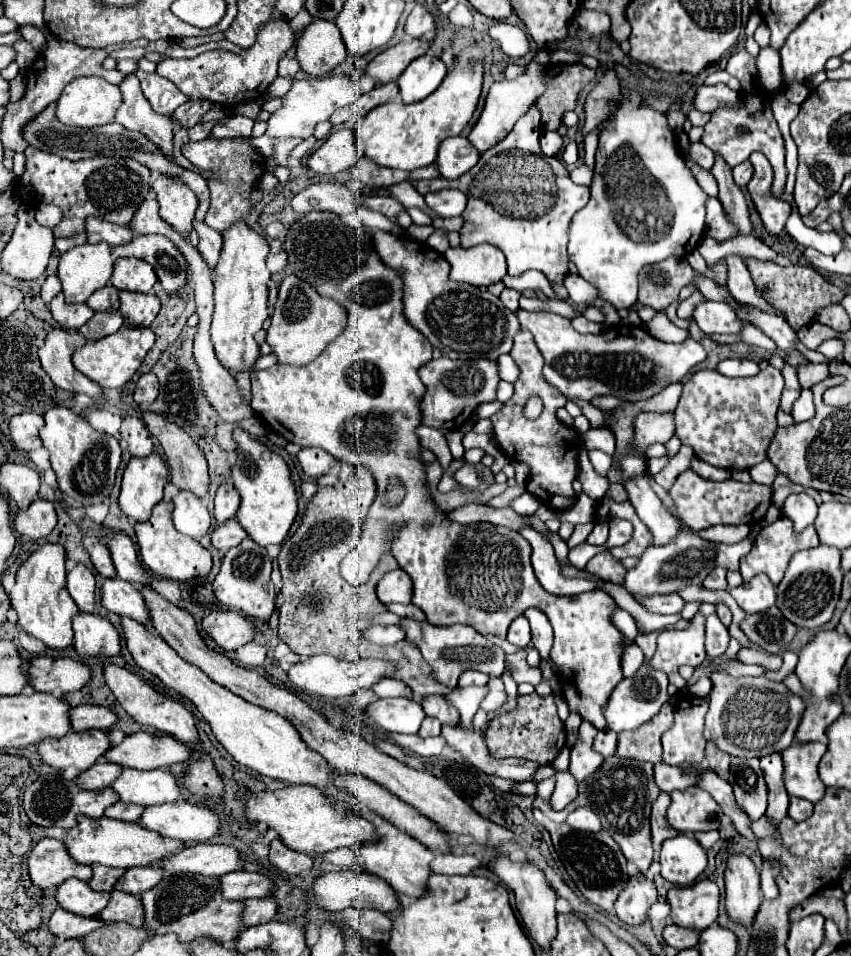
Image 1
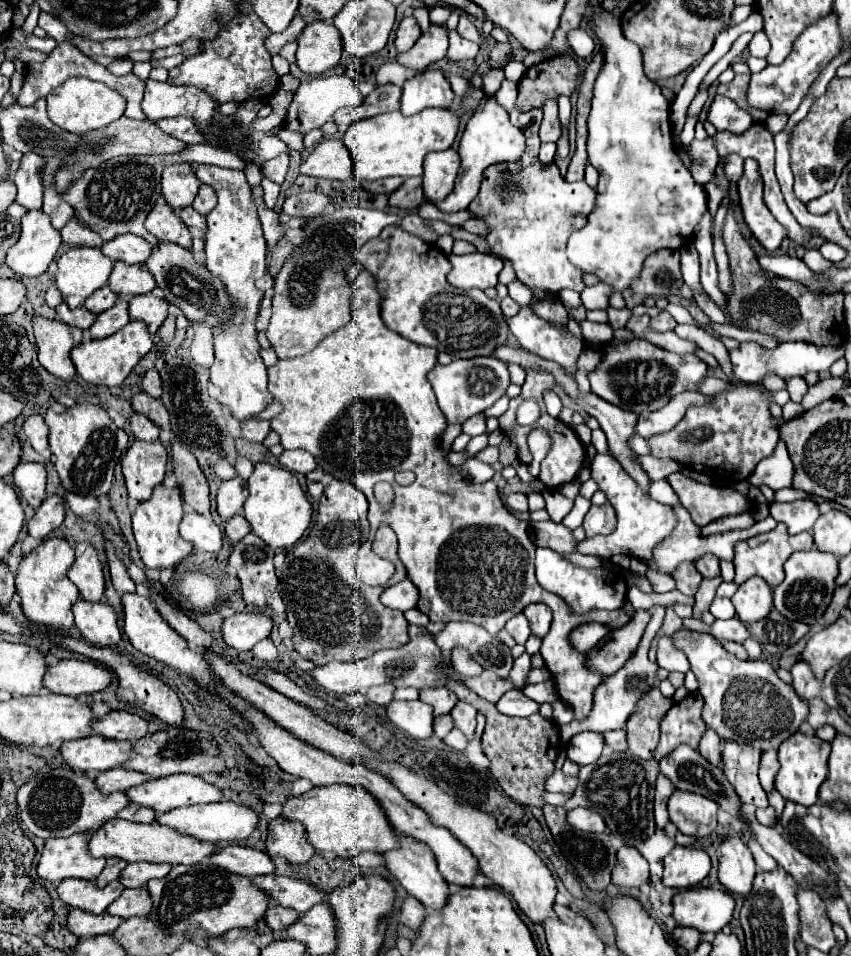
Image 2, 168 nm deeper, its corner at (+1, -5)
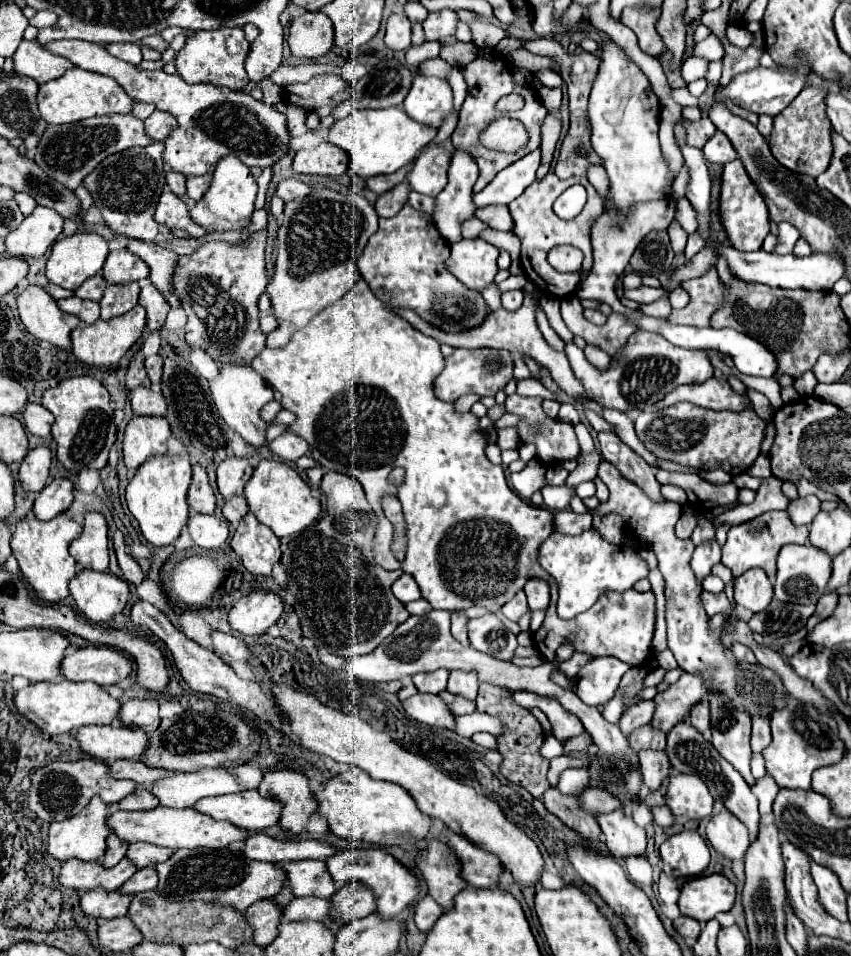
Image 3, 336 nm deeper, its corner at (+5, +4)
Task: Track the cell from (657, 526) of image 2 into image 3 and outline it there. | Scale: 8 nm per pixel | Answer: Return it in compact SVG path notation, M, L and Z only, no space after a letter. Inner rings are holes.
M605 459L597 467L597 477L609 487L609 501L599 505L595 509L597 517L607 517L611 513L619 515L623 519L623 525L627 533L633 533L643 545L649 545L649 549L655 553L659 561L659 571L665 579L665 597L667 597L667 639L669 649L673 651L679 667L687 673L701 675L703 685L709 691L725 691L725 697L737 711L745 711L751 717L771 717L773 711L785 709L785 697L787 691L783 687L781 677L759 663L745 663L735 659L735 655L721 643L721 633L709 629L709 617L705 609L701 609L699 593L701 587L689 567L691 555L693 555L693 543L681 541L675 537L673 527L677 519L681 517L681 505L673 501L653 501L645 495L641 487L637 487L633 481L625 479L617 467L609 465Z

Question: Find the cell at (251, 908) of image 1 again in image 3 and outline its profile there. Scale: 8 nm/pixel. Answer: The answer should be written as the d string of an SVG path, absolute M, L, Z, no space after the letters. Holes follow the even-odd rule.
M295 897L283 909L283 917L287 921L327 921L329 919L329 899Z

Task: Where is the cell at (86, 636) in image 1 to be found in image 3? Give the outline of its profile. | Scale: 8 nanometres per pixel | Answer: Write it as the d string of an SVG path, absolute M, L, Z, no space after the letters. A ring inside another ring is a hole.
M81 569L69 583L77 609L95 625L107 625L119 615L129 599L129 587L111 573Z

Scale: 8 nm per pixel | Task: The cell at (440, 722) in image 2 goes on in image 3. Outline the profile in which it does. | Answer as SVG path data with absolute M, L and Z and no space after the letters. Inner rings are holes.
M443 691L443 693L439 693L439 695L441 695L441 699L447 703L449 711L453 711L455 717L467 715L467 713L473 713L473 711L475 711L475 703L473 703L473 701L467 701L467 699L461 699L461 697L457 697L457 695L451 695L449 691Z

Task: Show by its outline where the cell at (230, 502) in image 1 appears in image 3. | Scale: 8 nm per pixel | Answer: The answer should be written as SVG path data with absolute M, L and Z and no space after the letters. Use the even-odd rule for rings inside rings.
M229 457L217 467L217 487L223 499L231 499L235 495L243 495L243 487L249 481L253 467L243 457Z

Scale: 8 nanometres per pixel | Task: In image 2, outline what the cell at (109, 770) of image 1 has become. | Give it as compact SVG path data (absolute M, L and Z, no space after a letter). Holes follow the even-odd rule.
M113 768L113 770L107 770L103 774L97 776L97 788L105 794L111 794L111 792L117 792L117 790L129 790L133 786L141 786L145 782L149 782L151 776L143 774L143 772L135 772L135 770L125 770L125 768Z

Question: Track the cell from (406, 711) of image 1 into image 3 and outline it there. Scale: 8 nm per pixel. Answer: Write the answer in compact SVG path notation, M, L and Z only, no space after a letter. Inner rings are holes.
M417 693L405 701L401 701L403 711L407 717L425 723L429 727L445 727L453 729L453 715L447 705L441 701L439 695Z

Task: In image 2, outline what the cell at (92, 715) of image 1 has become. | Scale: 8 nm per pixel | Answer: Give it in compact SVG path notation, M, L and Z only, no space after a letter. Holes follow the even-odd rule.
M113 710L93 724L93 734L113 740L139 740L149 734L149 722L127 710Z

